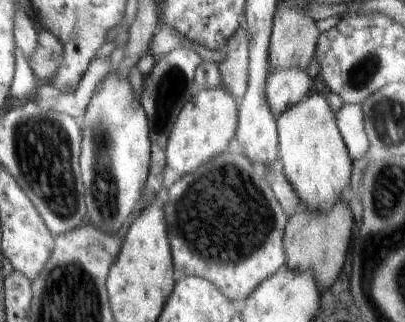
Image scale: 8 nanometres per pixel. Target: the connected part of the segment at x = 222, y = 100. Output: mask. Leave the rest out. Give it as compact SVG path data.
M223 86L201 89L179 111L168 136L166 166L179 176L189 174L227 150L229 141L236 136L238 109L236 101Z

